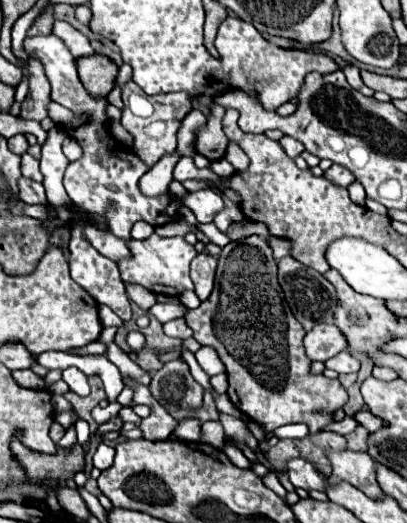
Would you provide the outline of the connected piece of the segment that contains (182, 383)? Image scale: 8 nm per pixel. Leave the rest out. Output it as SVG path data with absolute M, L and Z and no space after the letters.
M174 359L152 375L150 393L166 411L176 413L200 409L204 389L194 381L188 365L182 359Z

